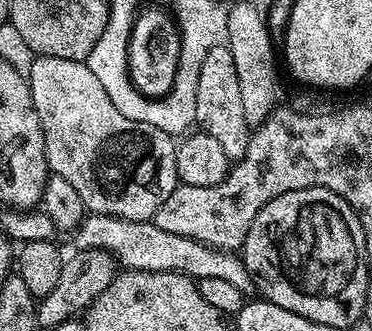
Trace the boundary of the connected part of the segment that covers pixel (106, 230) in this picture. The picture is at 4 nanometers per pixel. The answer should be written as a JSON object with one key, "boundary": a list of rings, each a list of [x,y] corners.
{"boundary":[[[90,213],[74,228],[72,238],[75,248],[106,251],[123,268],[131,271],[171,271],[188,275],[195,281],[204,277],[221,277],[223,281],[236,285],[243,297],[253,296],[256,291],[254,278],[235,252],[209,247],[200,241],[192,241],[192,237],[180,237],[180,233],[168,233],[152,221],[132,221],[115,215]]]}

